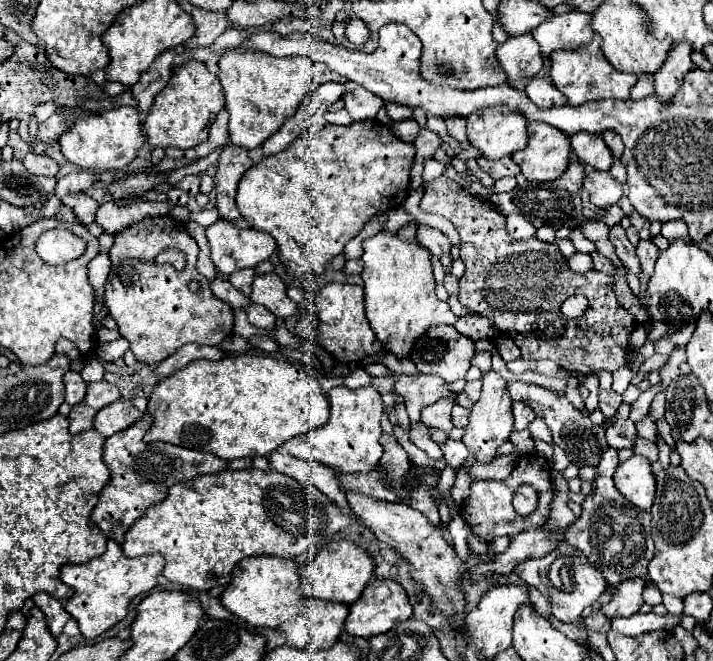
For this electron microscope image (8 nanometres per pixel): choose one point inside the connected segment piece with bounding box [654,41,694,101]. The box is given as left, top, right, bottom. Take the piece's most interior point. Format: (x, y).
(667, 81)

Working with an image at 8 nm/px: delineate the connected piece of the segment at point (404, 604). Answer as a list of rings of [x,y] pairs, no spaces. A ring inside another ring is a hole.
[[[374,579],[364,589],[360,599],[350,605],[350,615],[346,619],[346,631],[368,639],[368,637],[374,637],[374,635],[380,635],[380,633],[392,629],[396,623],[410,619],[410,617],[412,617],[412,605],[408,601],[404,587],[396,581],[390,581],[390,579]]]

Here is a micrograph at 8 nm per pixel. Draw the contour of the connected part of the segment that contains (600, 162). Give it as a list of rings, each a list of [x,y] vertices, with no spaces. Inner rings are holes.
[[[580,131],[570,137],[570,145],[572,145],[572,151],[578,157],[578,161],[582,161],[598,171],[608,171],[614,161],[612,151],[604,143],[602,135],[592,135],[592,133]]]

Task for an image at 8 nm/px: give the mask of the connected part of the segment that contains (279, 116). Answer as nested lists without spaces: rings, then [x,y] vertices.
[[[226,51],[218,65],[218,79],[230,113],[230,141],[244,149],[260,147],[288,117],[294,115],[300,101],[322,83],[346,83],[346,77],[332,73],[326,65],[308,57],[272,57],[258,51]]]

